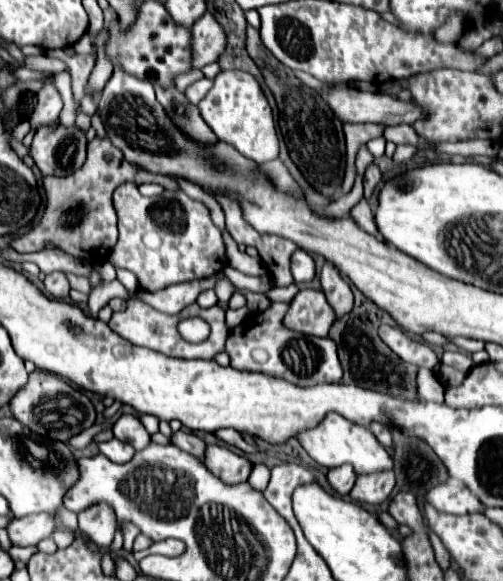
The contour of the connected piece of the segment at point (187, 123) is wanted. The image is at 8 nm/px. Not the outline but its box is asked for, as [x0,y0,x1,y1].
[156,86,218,142]

